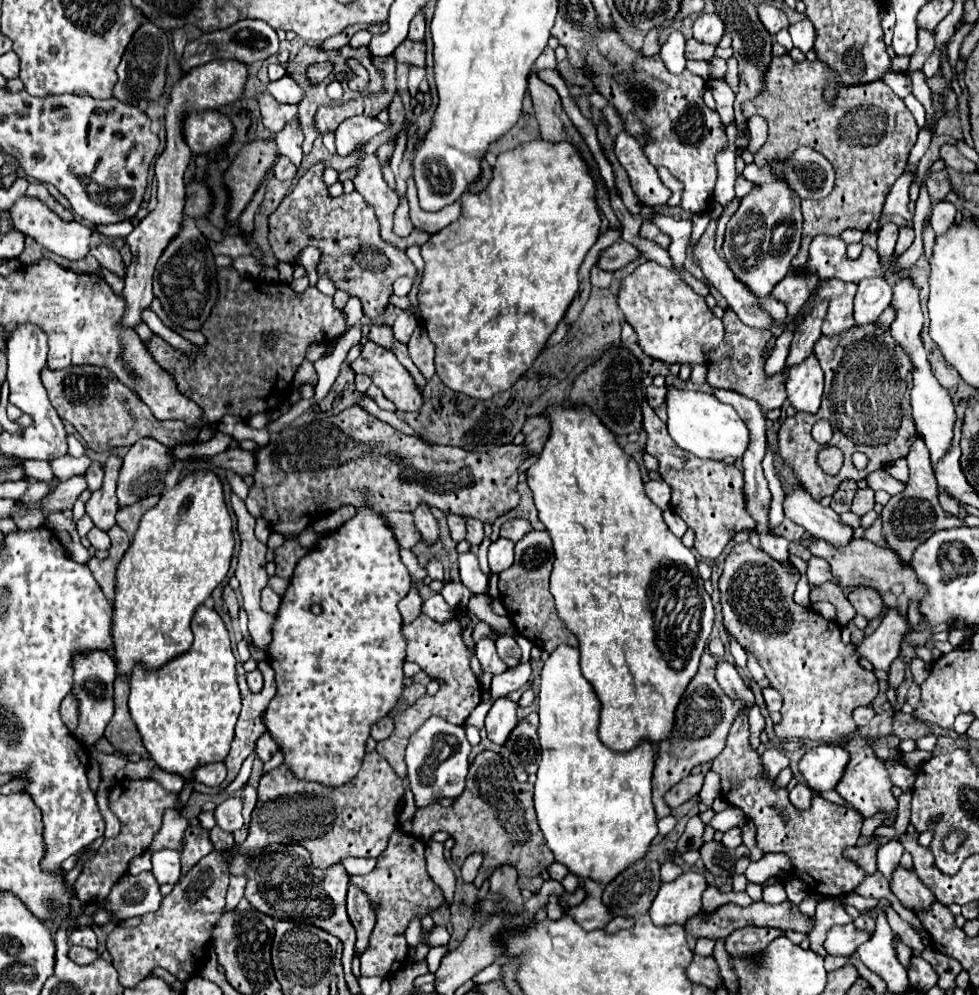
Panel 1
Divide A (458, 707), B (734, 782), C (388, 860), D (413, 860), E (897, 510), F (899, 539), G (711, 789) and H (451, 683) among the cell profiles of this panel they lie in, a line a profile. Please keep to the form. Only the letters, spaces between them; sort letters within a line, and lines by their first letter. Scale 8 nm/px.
A H
B
C D
E F
G

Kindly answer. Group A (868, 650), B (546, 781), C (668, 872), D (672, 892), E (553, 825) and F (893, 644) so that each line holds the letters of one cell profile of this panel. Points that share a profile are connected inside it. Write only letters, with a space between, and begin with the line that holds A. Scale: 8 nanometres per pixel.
A F
B E
C
D

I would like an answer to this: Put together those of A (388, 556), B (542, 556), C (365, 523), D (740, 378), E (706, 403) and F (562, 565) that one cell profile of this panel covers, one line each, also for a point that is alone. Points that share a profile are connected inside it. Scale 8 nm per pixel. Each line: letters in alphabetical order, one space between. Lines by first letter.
A C
B
D
E
F

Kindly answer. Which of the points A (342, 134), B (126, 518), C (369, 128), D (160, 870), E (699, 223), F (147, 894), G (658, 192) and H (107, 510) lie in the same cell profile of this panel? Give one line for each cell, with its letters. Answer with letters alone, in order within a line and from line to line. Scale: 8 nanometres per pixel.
A C
B
D
E
F
G
H

